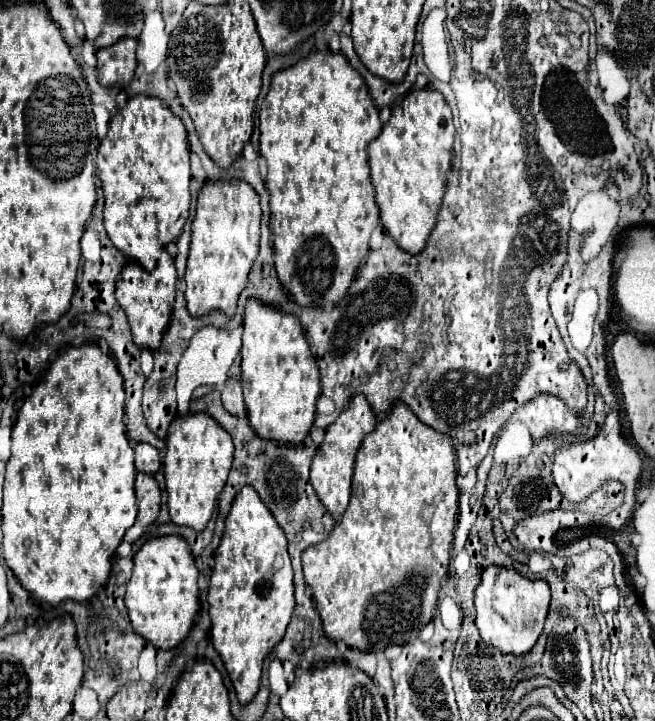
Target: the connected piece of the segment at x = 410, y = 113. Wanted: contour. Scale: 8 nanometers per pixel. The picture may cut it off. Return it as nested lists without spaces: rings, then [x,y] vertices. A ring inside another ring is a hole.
[[[423,88],[409,92],[397,106],[393,106],[389,122],[383,126],[381,134],[369,144],[369,168],[375,186],[375,202],[381,212],[381,224],[385,232],[395,240],[395,244],[407,250],[411,256],[419,254],[427,246],[429,234],[435,228],[437,214],[441,210],[445,194],[447,172],[451,170],[453,140],[455,140],[455,126],[449,104],[439,92]]]

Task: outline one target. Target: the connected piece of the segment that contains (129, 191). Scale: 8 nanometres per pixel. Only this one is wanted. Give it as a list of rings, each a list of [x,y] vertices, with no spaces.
[[[137,94],[127,100],[123,108],[109,122],[109,132],[103,138],[97,154],[97,170],[101,178],[101,188],[105,194],[105,230],[113,246],[133,262],[141,264],[145,270],[153,270],[157,254],[171,242],[175,242],[189,218],[189,146],[185,124],[175,116],[159,98]]]

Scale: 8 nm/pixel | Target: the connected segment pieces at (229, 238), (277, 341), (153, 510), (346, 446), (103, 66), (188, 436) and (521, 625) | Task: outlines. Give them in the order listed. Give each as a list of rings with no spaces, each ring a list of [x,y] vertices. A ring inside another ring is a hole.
[[[243,180],[207,182],[201,188],[201,194],[197,198],[197,212],[191,224],[193,234],[191,234],[191,248],[187,258],[187,272],[185,272],[185,300],[191,316],[205,316],[209,312],[221,312],[227,318],[235,316],[237,300],[247,286],[249,272],[259,252],[259,220],[261,220],[259,196]]]
[[[249,300],[243,322],[243,394],[247,404],[247,420],[257,436],[279,444],[301,444],[315,420],[315,402],[321,396],[321,380],[317,362],[305,340],[305,332],[297,316],[283,314],[273,306]]]
[[[139,472],[135,480],[135,492],[137,492],[139,514],[135,524],[125,532],[123,540],[127,542],[135,542],[143,534],[143,530],[157,520],[161,510],[161,490],[153,476],[145,476],[145,472]]]
[[[357,394],[355,398],[351,398],[349,406],[337,416],[337,420],[333,424],[329,424],[327,432],[325,432],[325,440],[321,444],[321,448],[317,450],[313,464],[311,464],[311,484],[321,500],[321,504],[325,506],[325,510],[339,520],[345,512],[345,508],[349,506],[349,498],[351,498],[351,478],[353,478],[353,468],[355,468],[355,454],[363,442],[363,438],[373,432],[377,424],[377,418],[373,414],[373,410],[369,408],[365,396]]]
[[[125,38],[109,48],[97,50],[97,80],[103,88],[127,88],[137,68],[137,40]]]
[[[205,412],[199,414],[187,414],[179,416],[171,422],[169,434],[167,434],[167,450],[165,450],[165,484],[167,484],[167,496],[169,496],[169,516],[171,522],[177,526],[189,526],[197,532],[201,532],[207,522],[213,516],[215,502],[225,486],[227,474],[231,470],[231,460],[233,460],[233,442],[231,436]]]
[[[491,564],[483,570],[481,582],[475,588],[475,608],[475,624],[483,642],[499,648],[501,652],[523,656],[535,646],[543,630],[549,610],[549,586],[545,580],[529,580],[521,576],[515,568]]]

